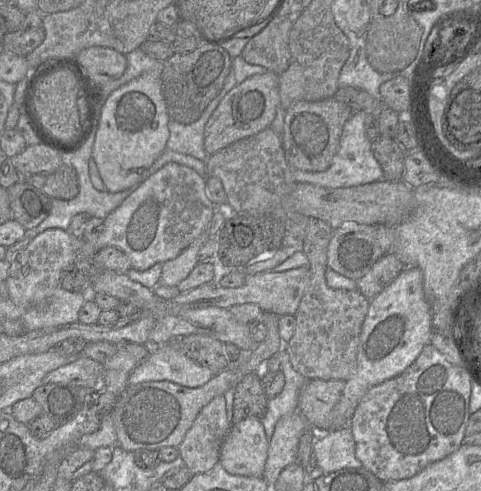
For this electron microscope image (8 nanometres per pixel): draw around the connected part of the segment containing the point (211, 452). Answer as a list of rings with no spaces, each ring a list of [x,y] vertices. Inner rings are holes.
[[[224,394],[216,396],[201,409],[178,447],[185,466],[195,475],[209,472],[219,463],[220,449],[230,428]]]

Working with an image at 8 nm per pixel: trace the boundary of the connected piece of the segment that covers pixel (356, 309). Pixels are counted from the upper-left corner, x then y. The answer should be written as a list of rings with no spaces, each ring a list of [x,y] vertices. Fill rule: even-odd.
[[[310,219],[301,250],[309,261],[310,280],[294,315],[294,334],[282,350],[289,355],[293,368],[307,379],[345,381],[357,368],[359,337],[370,300],[358,291],[332,289],[327,285],[327,250],[332,234],[328,223]]]

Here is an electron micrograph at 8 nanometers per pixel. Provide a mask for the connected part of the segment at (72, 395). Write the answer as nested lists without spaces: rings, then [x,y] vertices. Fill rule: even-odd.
[[[49,383],[36,388],[32,397],[41,406],[42,413],[59,427],[71,421],[86,403],[92,403],[97,393],[86,387]]]

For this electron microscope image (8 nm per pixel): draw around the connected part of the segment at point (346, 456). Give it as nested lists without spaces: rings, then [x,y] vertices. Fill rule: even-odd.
[[[348,428],[318,433],[313,443],[317,466],[326,473],[346,468],[361,468],[355,455],[355,441]]]

